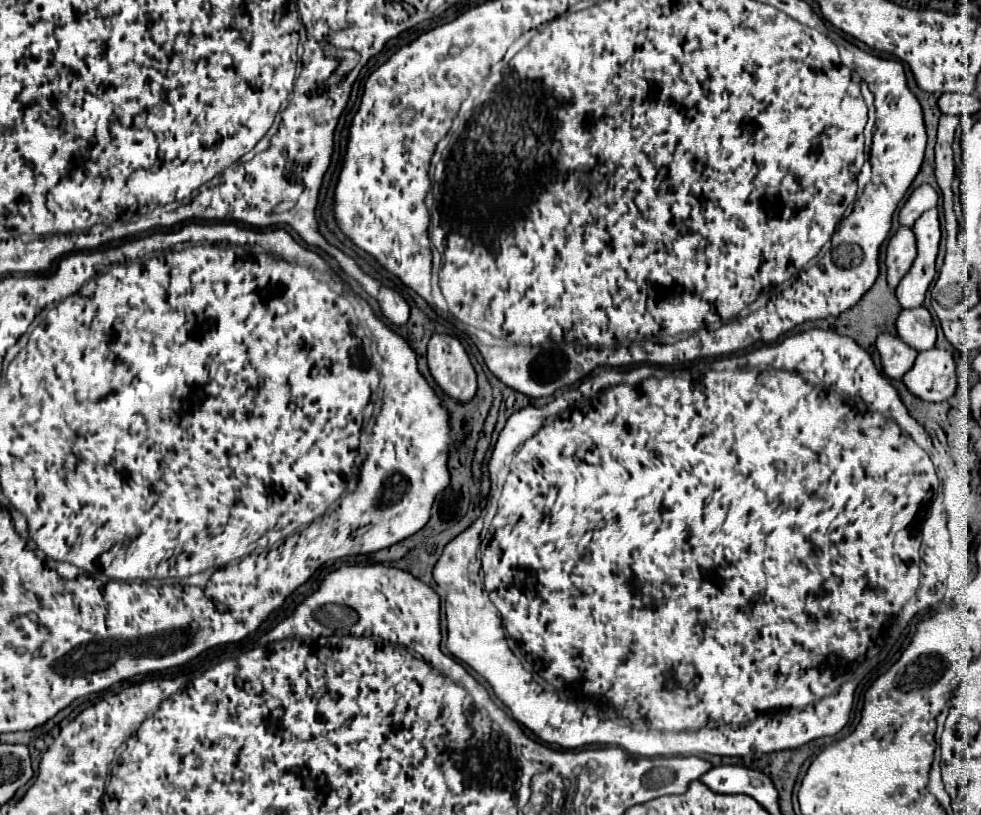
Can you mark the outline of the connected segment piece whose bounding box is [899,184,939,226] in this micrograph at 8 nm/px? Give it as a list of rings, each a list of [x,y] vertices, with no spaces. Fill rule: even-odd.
[[[921,184],[919,188],[913,190],[913,196],[909,196],[909,200],[905,202],[905,206],[899,212],[899,222],[903,226],[913,226],[915,220],[929,208],[935,208],[939,202],[939,194],[935,188],[931,188],[929,184]]]

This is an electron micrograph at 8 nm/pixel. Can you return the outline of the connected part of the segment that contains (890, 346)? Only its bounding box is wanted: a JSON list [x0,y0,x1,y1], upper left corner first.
[877,334,917,378]

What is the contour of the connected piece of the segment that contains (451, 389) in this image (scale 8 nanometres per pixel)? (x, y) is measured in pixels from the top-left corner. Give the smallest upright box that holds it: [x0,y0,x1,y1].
[427,334,477,402]

